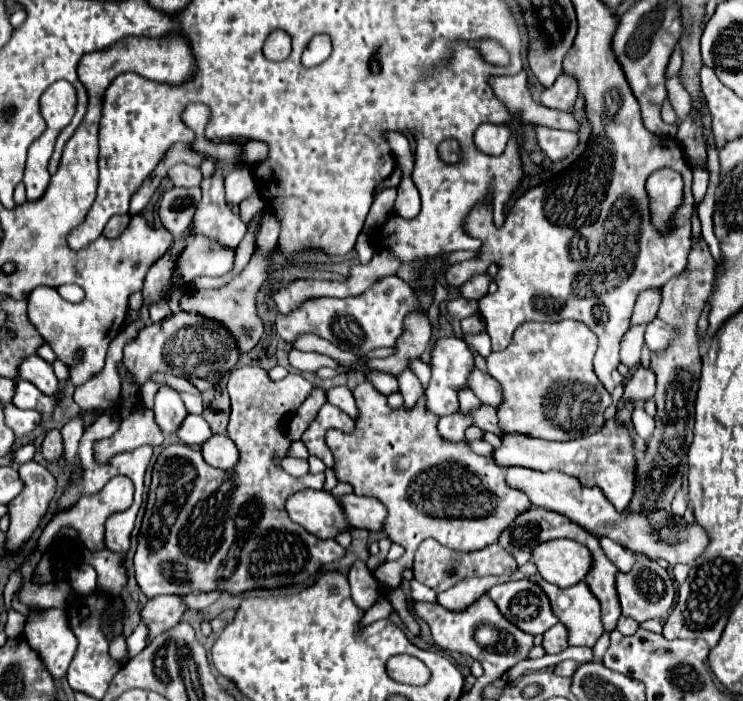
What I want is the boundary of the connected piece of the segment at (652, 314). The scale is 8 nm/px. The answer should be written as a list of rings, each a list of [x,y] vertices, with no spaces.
[[[648,288],[648,290],[640,292],[640,296],[636,298],[632,324],[648,324],[656,318],[656,312],[662,302],[660,292],[662,292],[662,288]]]

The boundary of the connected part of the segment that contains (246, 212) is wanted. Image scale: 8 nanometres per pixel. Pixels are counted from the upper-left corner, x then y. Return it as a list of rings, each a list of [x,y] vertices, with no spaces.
[[[255,192],[239,204],[239,216],[245,224],[248,224],[253,216],[265,206],[265,200],[262,198],[258,192]]]

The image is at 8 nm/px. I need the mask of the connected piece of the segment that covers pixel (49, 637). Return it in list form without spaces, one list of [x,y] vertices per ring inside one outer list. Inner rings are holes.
[[[64,610],[32,612],[26,618],[24,638],[32,650],[40,656],[46,670],[54,680],[66,676],[68,666],[75,655],[78,641],[74,638]]]

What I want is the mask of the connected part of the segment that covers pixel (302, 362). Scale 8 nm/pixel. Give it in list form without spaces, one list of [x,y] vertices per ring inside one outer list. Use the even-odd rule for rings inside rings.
[[[292,348],[290,366],[300,372],[318,372],[320,368],[338,368],[338,362],[334,358],[318,354],[318,352],[302,352],[302,350]]]

